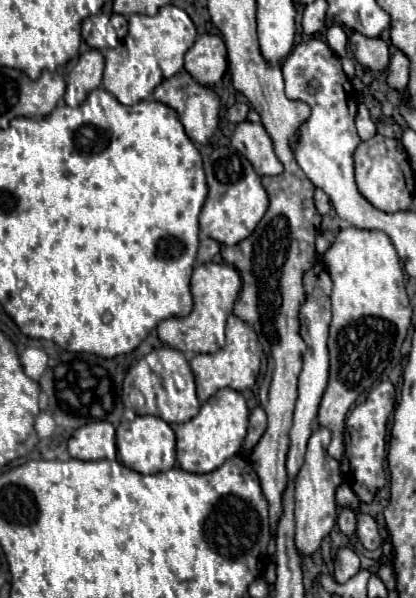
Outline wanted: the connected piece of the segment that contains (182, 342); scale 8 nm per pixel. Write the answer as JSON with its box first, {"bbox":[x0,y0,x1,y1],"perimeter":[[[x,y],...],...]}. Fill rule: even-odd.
{"bbox":[158,263,242,353],"perimeter":[[[202,263],[196,265],[190,289],[194,297],[194,309],[186,317],[170,317],[160,321],[158,325],[158,337],[162,343],[186,353],[216,353],[224,347],[224,327],[226,319],[232,313],[234,301],[240,293],[242,281],[238,271],[232,265],[226,263]]]}

